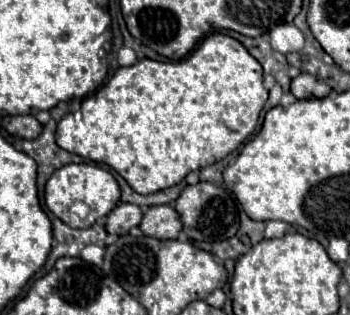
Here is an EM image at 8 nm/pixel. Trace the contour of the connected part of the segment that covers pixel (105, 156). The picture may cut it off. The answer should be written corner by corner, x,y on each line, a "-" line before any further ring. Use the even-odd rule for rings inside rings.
211,33
183,61
141,59
135,65
119,67
97,93
82,101
78,111
59,121
57,145
95,163
107,163
137,193
149,195
181,183
189,171
213,165
235,151
255,131
265,101
267,89
263,87
261,63
237,39

